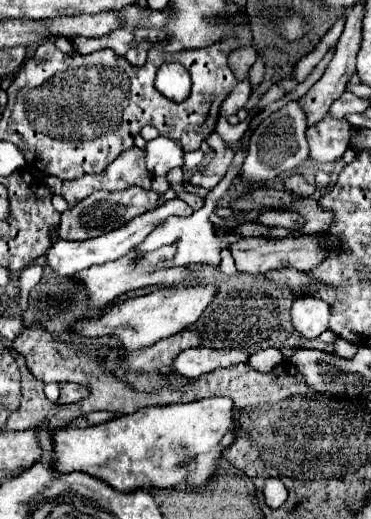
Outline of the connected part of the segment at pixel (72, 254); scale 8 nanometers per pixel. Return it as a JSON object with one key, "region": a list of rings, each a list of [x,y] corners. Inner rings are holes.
{"region":[[[174,198],[174,200],[168,200],[168,202],[164,202],[162,206],[158,206],[158,208],[150,210],[150,212],[142,214],[140,218],[134,218],[132,222],[128,222],[128,226],[122,226],[120,230],[112,230],[112,232],[108,232],[108,234],[102,234],[100,238],[90,238],[90,240],[80,240],[80,242],[74,242],[74,240],[72,240],[72,242],[68,242],[68,240],[58,240],[56,244],[52,244],[52,246],[46,250],[44,260],[46,260],[46,264],[48,264],[54,272],[58,272],[58,274],[62,274],[62,276],[72,276],[74,272],[80,272],[80,270],[90,268],[90,266],[94,266],[94,264],[104,264],[104,262],[110,262],[110,260],[116,260],[116,258],[120,258],[120,256],[124,256],[128,250],[136,248],[136,246],[152,232],[154,226],[158,226],[158,224],[164,222],[166,218],[170,218],[170,216],[190,216],[192,212],[194,212],[192,206],[188,206],[188,204],[186,204],[184,200],[180,200],[180,198]]]}

